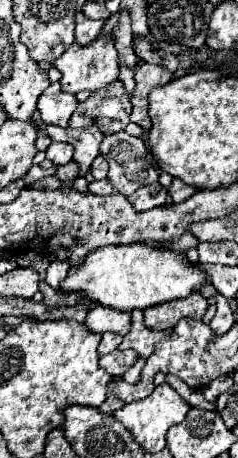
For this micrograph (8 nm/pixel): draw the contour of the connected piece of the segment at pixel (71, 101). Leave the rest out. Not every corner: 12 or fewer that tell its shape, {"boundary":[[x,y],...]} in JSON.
{"boundary":[[49,84],[39,96],[43,122],[67,126],[77,98]]}

